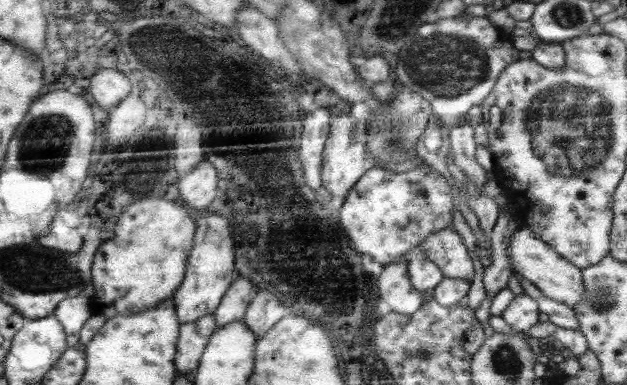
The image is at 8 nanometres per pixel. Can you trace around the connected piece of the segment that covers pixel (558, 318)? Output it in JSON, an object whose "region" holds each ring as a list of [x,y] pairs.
{"region":[[[525,284],[524,292],[531,295],[538,302],[539,310],[548,314],[549,321],[555,326],[579,329],[579,322],[577,322],[575,312],[571,306],[557,299],[553,300],[553,297],[548,297],[545,293],[529,284]]]}

